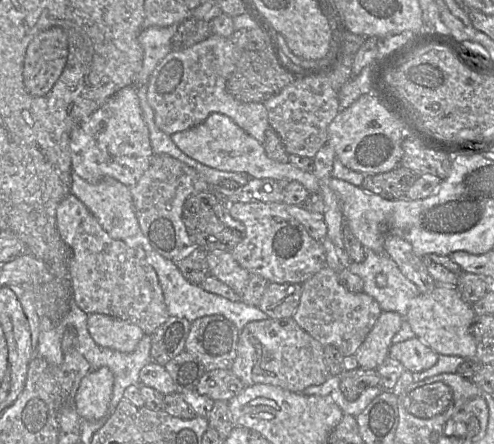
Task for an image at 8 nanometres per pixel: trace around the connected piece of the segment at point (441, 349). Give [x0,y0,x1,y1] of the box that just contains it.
[405,285,477,359]

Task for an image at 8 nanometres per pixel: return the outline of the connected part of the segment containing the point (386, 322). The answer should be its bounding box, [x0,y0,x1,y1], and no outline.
[355,311,403,370]

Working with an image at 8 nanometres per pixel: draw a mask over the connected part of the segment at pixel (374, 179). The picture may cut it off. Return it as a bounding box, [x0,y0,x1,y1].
[361,165,419,200]

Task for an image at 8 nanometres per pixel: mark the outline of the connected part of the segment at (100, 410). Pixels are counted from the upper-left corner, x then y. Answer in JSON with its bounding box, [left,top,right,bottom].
[74,367,114,421]

